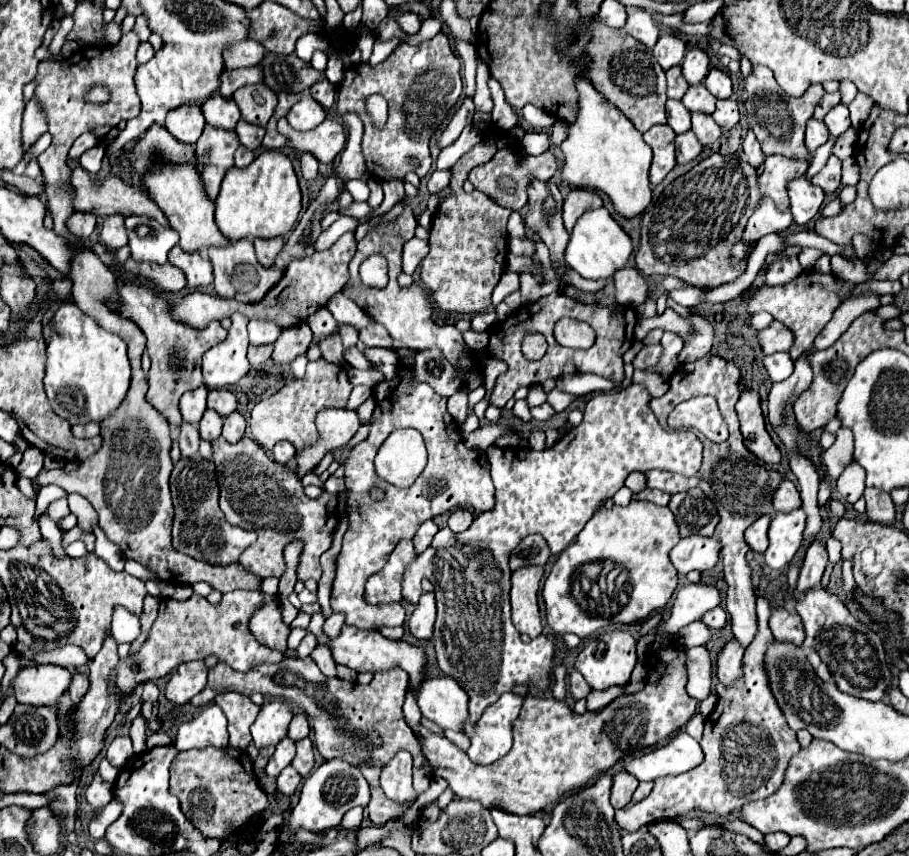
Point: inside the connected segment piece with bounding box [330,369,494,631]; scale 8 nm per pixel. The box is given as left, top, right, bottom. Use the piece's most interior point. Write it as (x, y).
(455, 476)

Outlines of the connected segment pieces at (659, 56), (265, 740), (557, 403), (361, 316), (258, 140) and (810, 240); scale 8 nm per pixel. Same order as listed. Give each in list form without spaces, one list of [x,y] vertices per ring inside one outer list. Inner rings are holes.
[[[662,35],[654,47],[654,57],[664,71],[674,65],[680,65],[684,55],[686,55],[686,45],[682,39],[674,35]]]
[[[276,699],[272,703],[262,705],[260,715],[256,717],[256,721],[250,727],[254,745],[258,749],[268,747],[268,745],[278,745],[286,737],[292,717],[294,717],[294,713],[292,713],[292,707],[288,701]]]
[[[552,389],[548,395],[546,395],[546,401],[556,409],[556,411],[562,411],[570,405],[570,401],[574,399],[574,395],[568,395],[568,393],[562,393],[558,389]]]
[[[336,293],[330,301],[328,301],[328,309],[332,311],[334,319],[340,325],[352,325],[358,329],[358,325],[372,325],[374,317],[368,317],[356,303],[352,303],[350,299],[346,299],[344,295]]]
[[[238,121],[238,125],[236,125],[236,129],[234,129],[236,133],[238,133],[238,139],[240,139],[240,143],[244,145],[244,147],[248,147],[248,149],[252,149],[252,151],[256,151],[260,145],[262,145],[262,139],[264,139],[264,133],[266,133],[266,129],[264,127],[256,127],[256,125],[248,125],[246,121]]]
[[[812,230],[800,232],[800,246],[803,248],[816,248],[830,256],[843,253],[842,247],[820,235],[817,235]]]

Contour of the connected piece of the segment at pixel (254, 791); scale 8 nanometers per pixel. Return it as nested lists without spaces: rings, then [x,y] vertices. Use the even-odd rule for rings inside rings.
[[[198,749],[198,751],[184,751],[178,753],[170,765],[170,793],[176,795],[180,799],[180,807],[182,813],[186,815],[186,819],[200,829],[200,833],[204,833],[204,837],[216,837],[222,839],[226,835],[232,835],[236,831],[240,831],[242,827],[246,827],[252,817],[258,817],[260,813],[264,813],[270,807],[268,795],[262,791],[258,777],[254,773],[254,765],[252,759],[246,751],[240,749]]]

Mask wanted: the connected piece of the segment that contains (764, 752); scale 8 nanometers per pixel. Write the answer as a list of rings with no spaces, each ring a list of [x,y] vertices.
[[[758,597],[758,635],[744,653],[744,677],[734,687],[716,685],[718,703],[706,719],[704,727],[704,763],[676,777],[654,779],[652,793],[630,807],[616,811],[616,823],[626,831],[638,831],[640,825],[648,825],[660,819],[676,819],[692,809],[708,811],[718,817],[728,817],[740,811],[746,803],[764,799],[784,781],[788,761],[800,751],[796,733],[788,727],[772,691],[770,677],[764,665],[764,653],[772,645],[774,637],[768,627],[772,605],[766,597]]]

